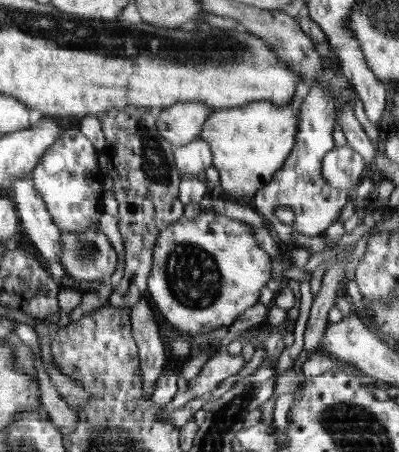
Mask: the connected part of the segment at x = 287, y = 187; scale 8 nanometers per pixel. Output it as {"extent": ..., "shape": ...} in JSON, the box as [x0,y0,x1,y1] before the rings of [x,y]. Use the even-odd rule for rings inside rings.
{"extent":[250,86,344,248],"shape":[[[310,86],[310,92],[302,100],[302,114],[300,114],[298,134],[296,134],[296,144],[292,154],[288,156],[284,166],[274,174],[270,184],[266,184],[266,188],[262,188],[260,192],[252,196],[250,206],[264,216],[268,230],[274,234],[276,244],[280,244],[282,248],[290,246],[292,230],[302,232],[310,238],[324,234],[332,226],[332,222],[338,218],[340,208],[344,206],[344,200],[338,200],[338,190],[334,190],[334,186],[330,186],[322,174],[322,162],[326,154],[336,146],[332,136],[336,126],[336,116],[334,116],[336,106],[338,102],[330,100],[330,92],[326,92],[326,88]],[[278,208],[294,212],[292,224],[284,224],[276,218],[274,210]]]}

